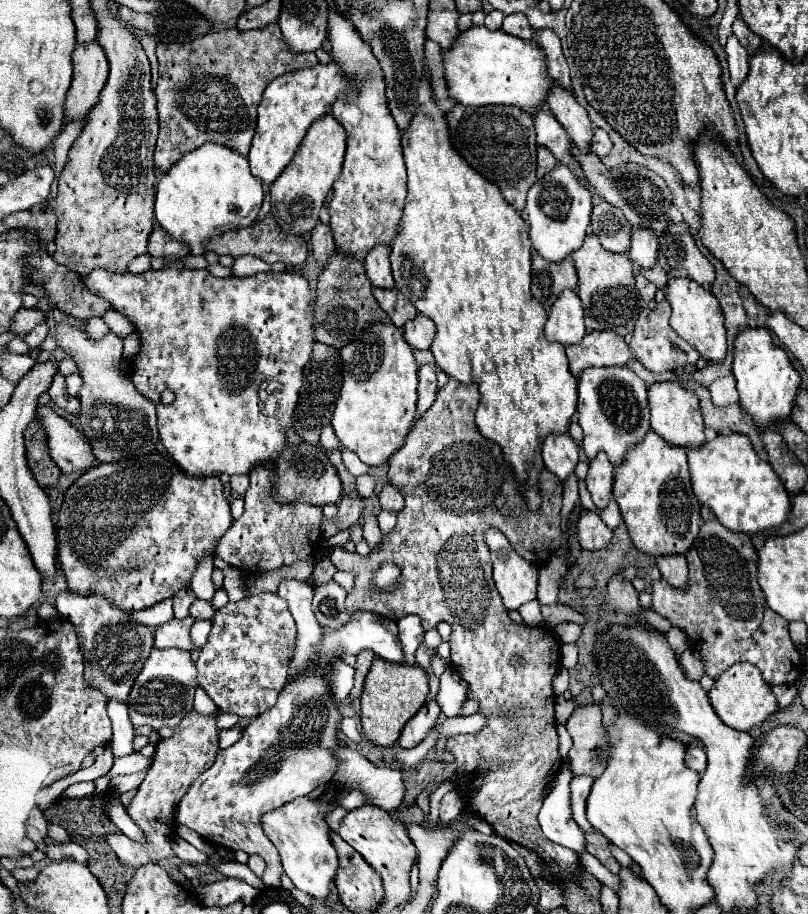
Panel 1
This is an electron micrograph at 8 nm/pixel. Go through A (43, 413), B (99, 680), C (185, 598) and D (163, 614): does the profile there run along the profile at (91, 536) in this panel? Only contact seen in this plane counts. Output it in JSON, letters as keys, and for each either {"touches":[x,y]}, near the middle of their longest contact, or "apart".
{"A":{"touches":[90,467]},"B":{"touches":[101,594]},"C":{"touches":[178,591]},"D":{"touches":[151,605]}}

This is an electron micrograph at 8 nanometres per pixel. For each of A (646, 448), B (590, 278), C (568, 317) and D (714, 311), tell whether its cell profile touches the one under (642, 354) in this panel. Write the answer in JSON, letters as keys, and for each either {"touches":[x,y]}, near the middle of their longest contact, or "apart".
{"A":"apart","B":{"touches":[636,318]},"C":"apart","D":{"touches":[677,333]}}

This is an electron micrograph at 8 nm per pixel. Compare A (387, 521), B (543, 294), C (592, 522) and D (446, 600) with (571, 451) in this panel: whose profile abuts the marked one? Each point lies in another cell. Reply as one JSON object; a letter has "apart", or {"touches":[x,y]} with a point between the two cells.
{"A":"apart","B":"apart","C":"apart","D":{"touches":[554,475]}}

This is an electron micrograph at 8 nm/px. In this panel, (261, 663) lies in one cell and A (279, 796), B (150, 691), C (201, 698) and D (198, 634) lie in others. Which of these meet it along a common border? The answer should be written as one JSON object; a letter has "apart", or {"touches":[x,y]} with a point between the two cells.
{"A":{"touches":[274,704]},"B":{"touches":[197,673]},"C":{"touches":[209,696]},"D":{"touches":[208,636]}}

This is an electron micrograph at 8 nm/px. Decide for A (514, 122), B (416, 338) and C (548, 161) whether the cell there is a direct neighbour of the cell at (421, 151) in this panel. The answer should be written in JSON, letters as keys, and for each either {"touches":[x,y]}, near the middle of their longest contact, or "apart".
{"A":{"touches":[476,170]},"B":{"touches":[433,324]},"C":"apart"}

